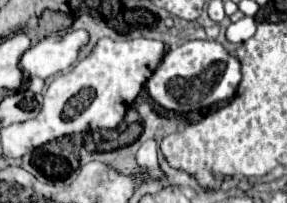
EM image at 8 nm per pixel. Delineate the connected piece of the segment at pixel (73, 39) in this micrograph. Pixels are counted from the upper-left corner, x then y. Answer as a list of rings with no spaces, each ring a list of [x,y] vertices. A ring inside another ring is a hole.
[[[69,31],[63,35],[45,37],[25,51],[19,65],[27,75],[47,79],[75,63],[77,53],[85,43],[87,43],[85,31]]]

